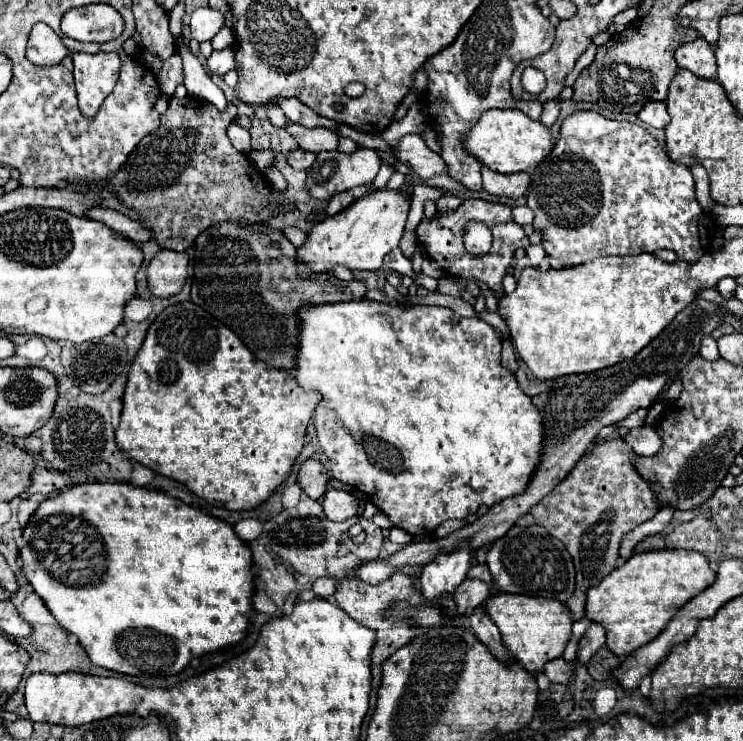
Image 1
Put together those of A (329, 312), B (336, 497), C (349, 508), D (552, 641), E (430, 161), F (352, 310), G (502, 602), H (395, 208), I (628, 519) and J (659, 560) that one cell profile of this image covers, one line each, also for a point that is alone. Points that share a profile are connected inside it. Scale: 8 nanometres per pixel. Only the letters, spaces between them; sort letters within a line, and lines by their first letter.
A F
B C
D G
E
H
I
J

